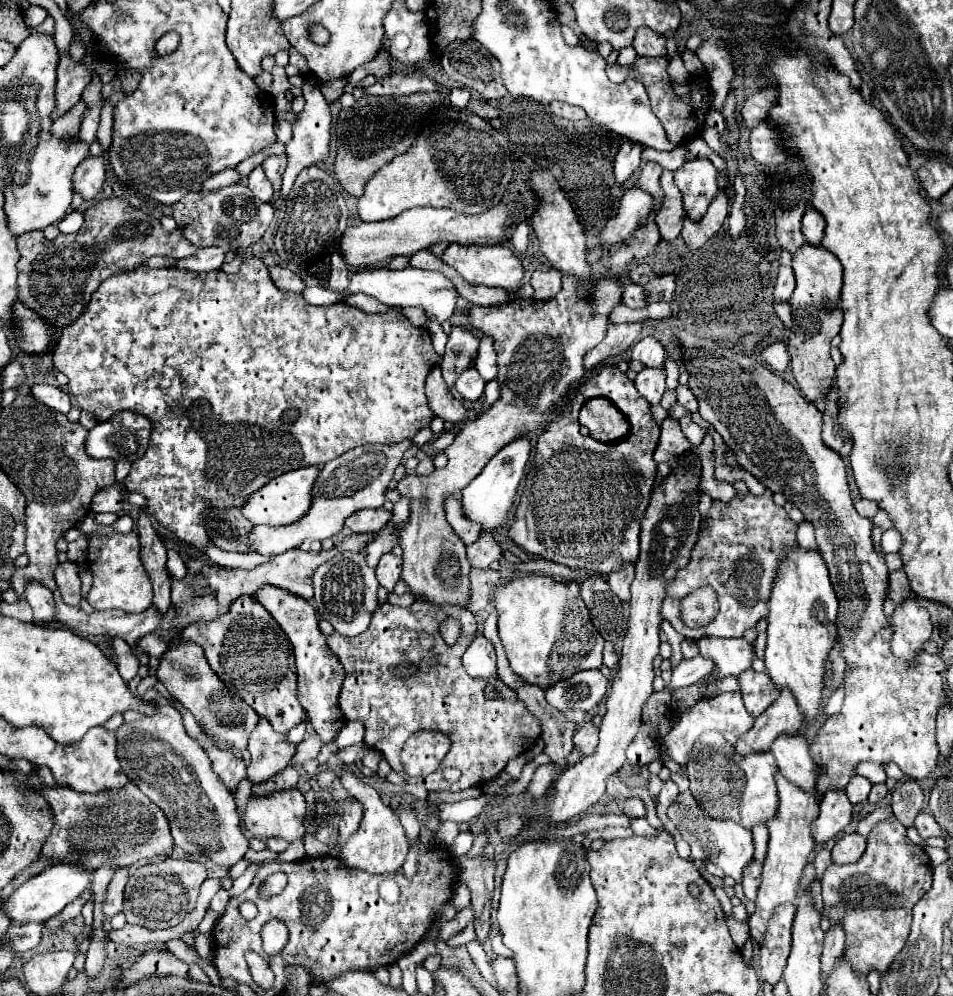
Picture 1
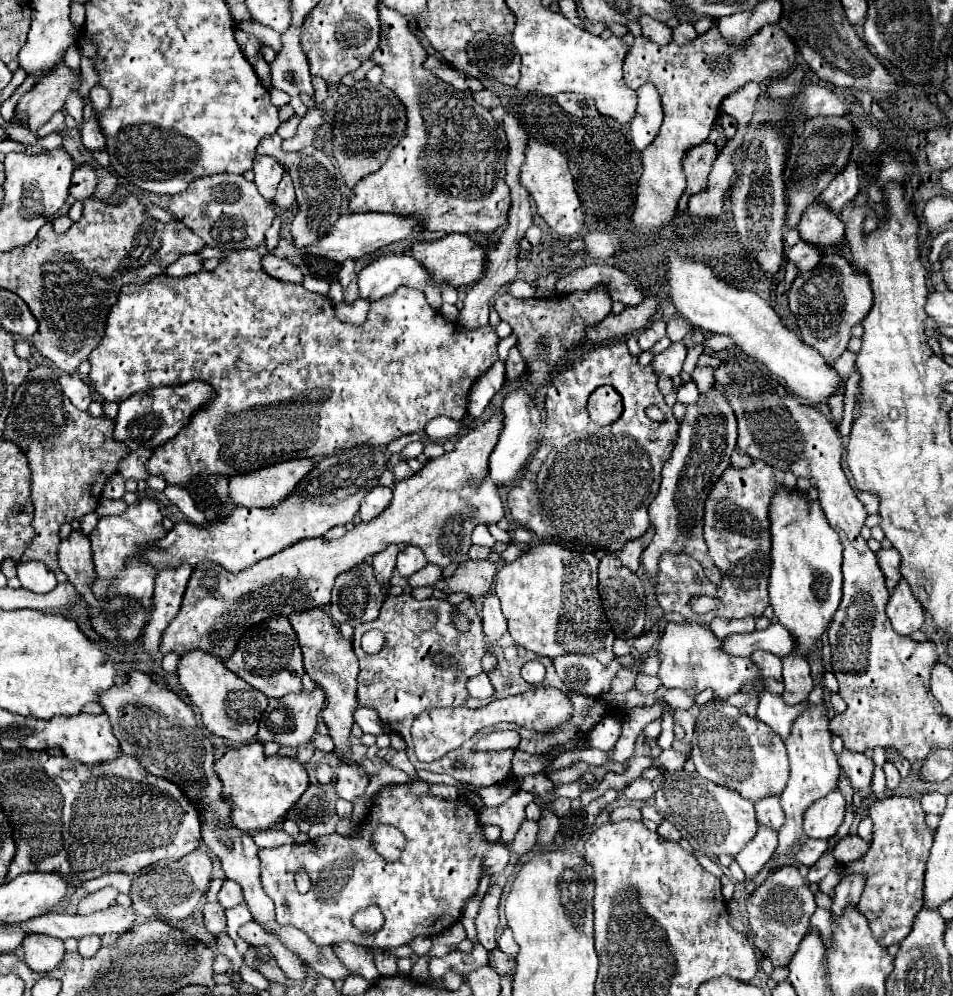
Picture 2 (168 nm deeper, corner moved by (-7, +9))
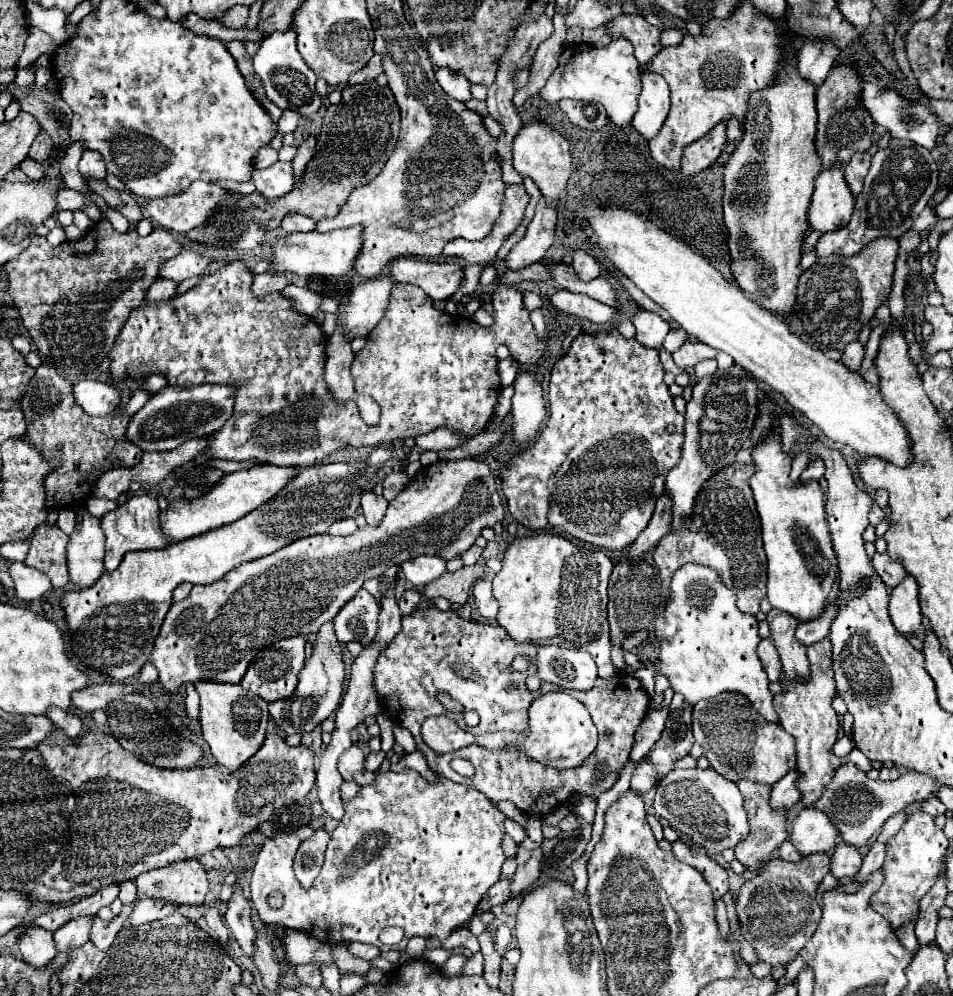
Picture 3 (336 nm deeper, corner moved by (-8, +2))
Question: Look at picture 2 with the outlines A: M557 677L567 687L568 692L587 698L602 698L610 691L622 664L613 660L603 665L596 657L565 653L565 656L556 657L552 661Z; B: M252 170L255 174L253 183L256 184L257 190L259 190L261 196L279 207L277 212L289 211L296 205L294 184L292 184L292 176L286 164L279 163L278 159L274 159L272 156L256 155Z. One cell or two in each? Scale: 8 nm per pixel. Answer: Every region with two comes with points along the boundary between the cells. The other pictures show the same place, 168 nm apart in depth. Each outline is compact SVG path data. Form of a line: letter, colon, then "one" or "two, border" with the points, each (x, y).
A: one
B: two, border (282, 164), (282, 176), (275, 188), (273, 201)

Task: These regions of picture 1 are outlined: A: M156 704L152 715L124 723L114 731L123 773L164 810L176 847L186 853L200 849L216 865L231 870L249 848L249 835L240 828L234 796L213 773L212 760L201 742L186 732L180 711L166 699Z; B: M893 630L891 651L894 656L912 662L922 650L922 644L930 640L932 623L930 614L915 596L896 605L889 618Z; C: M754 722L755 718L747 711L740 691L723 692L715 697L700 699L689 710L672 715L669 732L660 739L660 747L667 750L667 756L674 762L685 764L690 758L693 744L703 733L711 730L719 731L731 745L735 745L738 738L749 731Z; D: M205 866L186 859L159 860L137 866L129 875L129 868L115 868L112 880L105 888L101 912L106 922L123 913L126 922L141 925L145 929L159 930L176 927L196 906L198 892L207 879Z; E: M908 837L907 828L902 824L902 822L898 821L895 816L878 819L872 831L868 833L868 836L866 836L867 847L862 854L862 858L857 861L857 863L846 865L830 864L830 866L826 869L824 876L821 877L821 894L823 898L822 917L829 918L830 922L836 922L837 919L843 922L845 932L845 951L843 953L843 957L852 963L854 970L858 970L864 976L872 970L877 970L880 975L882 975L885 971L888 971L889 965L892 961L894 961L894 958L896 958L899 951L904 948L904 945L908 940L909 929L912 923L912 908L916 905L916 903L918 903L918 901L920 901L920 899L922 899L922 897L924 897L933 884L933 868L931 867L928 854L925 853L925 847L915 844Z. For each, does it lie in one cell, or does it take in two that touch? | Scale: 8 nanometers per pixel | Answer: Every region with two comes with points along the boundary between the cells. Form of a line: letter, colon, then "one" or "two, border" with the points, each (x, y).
A: one
B: one
C: one
D: two, border (129, 875), (123, 891), (121, 912)
E: one

